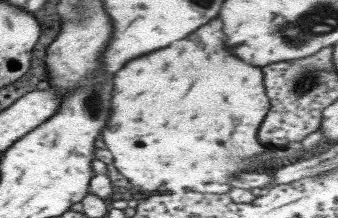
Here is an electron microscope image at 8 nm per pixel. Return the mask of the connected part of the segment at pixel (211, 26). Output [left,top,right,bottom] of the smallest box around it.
[101,18,282,193]

